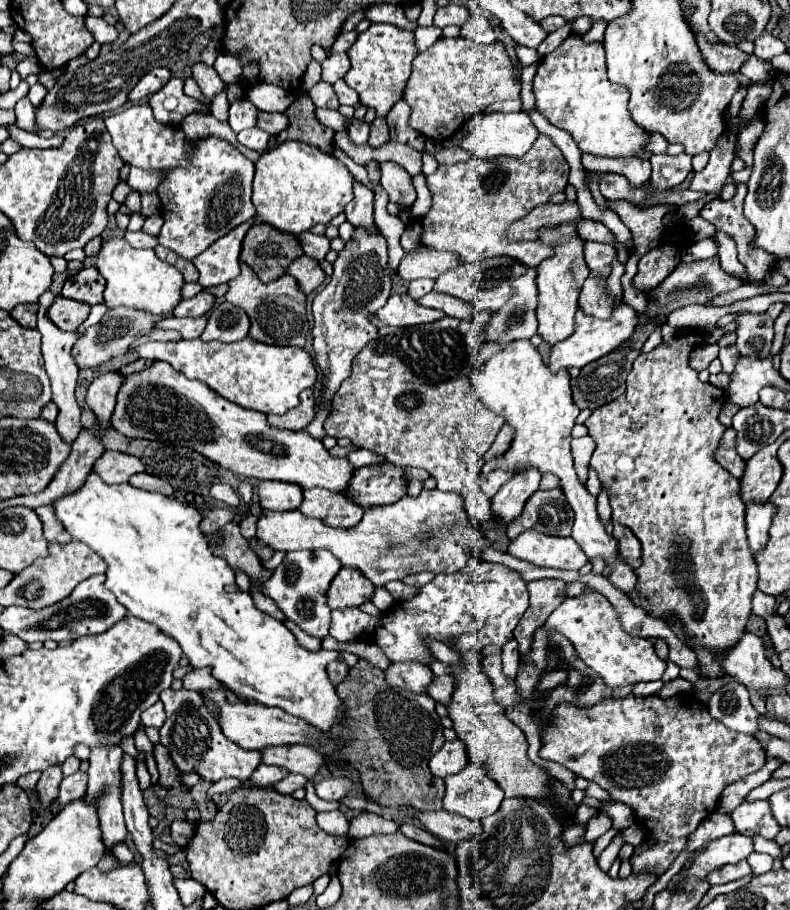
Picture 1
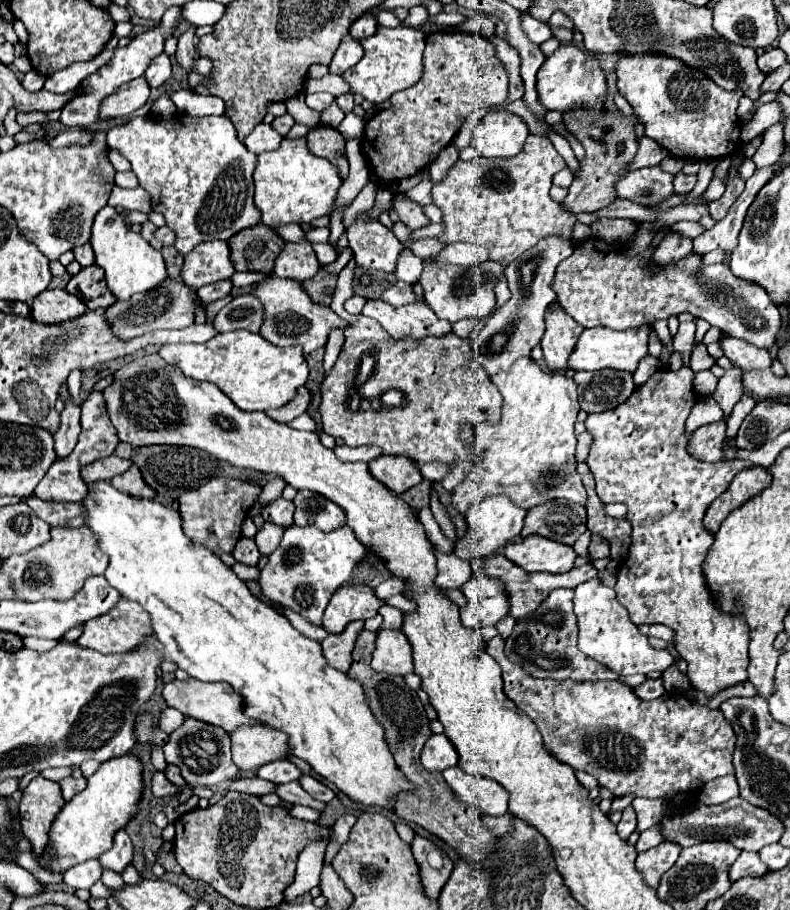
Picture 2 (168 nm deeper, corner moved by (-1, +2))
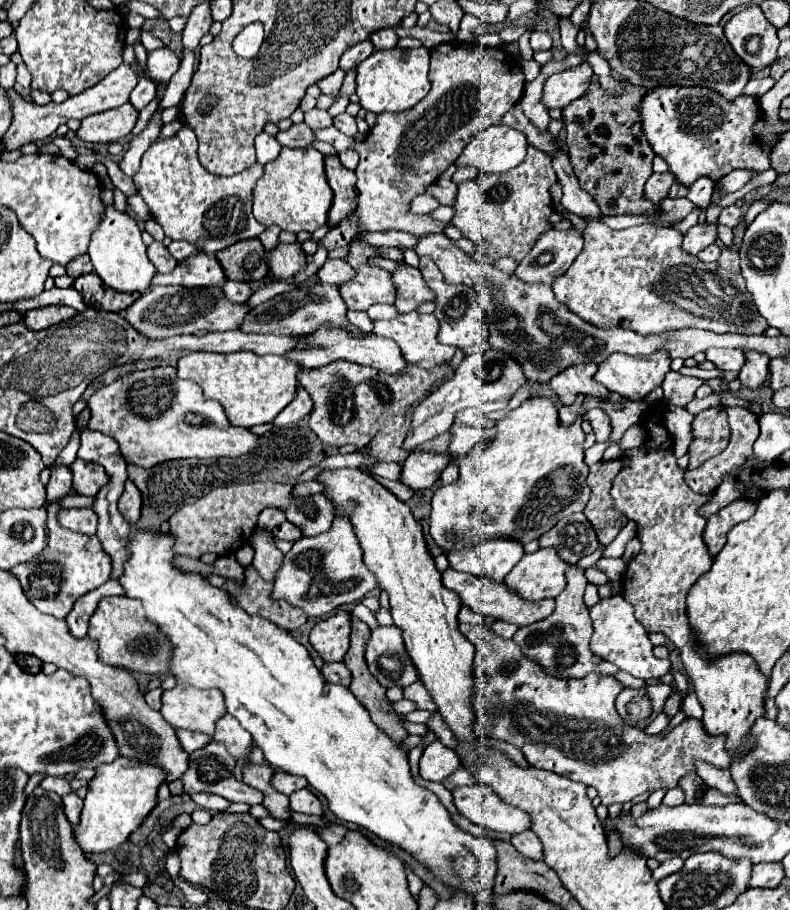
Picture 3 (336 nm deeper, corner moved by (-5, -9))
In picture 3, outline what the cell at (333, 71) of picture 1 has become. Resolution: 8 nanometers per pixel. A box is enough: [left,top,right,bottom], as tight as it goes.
[341,39,375,71]

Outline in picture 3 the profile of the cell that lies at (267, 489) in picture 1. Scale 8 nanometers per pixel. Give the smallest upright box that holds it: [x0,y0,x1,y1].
[273,521,303,541]

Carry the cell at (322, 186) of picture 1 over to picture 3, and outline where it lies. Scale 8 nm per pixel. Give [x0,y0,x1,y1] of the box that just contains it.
[253,147,333,233]

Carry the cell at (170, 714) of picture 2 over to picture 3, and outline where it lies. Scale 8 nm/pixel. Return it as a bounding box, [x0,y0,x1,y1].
[177,731,211,753]

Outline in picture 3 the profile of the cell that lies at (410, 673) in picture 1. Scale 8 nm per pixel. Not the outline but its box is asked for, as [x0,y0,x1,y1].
[365,627,417,687]

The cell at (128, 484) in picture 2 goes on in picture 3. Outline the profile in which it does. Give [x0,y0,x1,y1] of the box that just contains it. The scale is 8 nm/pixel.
[119,481,141,525]

